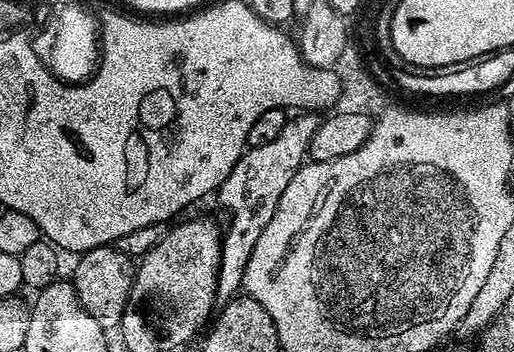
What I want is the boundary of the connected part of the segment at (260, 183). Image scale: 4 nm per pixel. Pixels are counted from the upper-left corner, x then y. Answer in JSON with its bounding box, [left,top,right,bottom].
[217,110,321,302]

